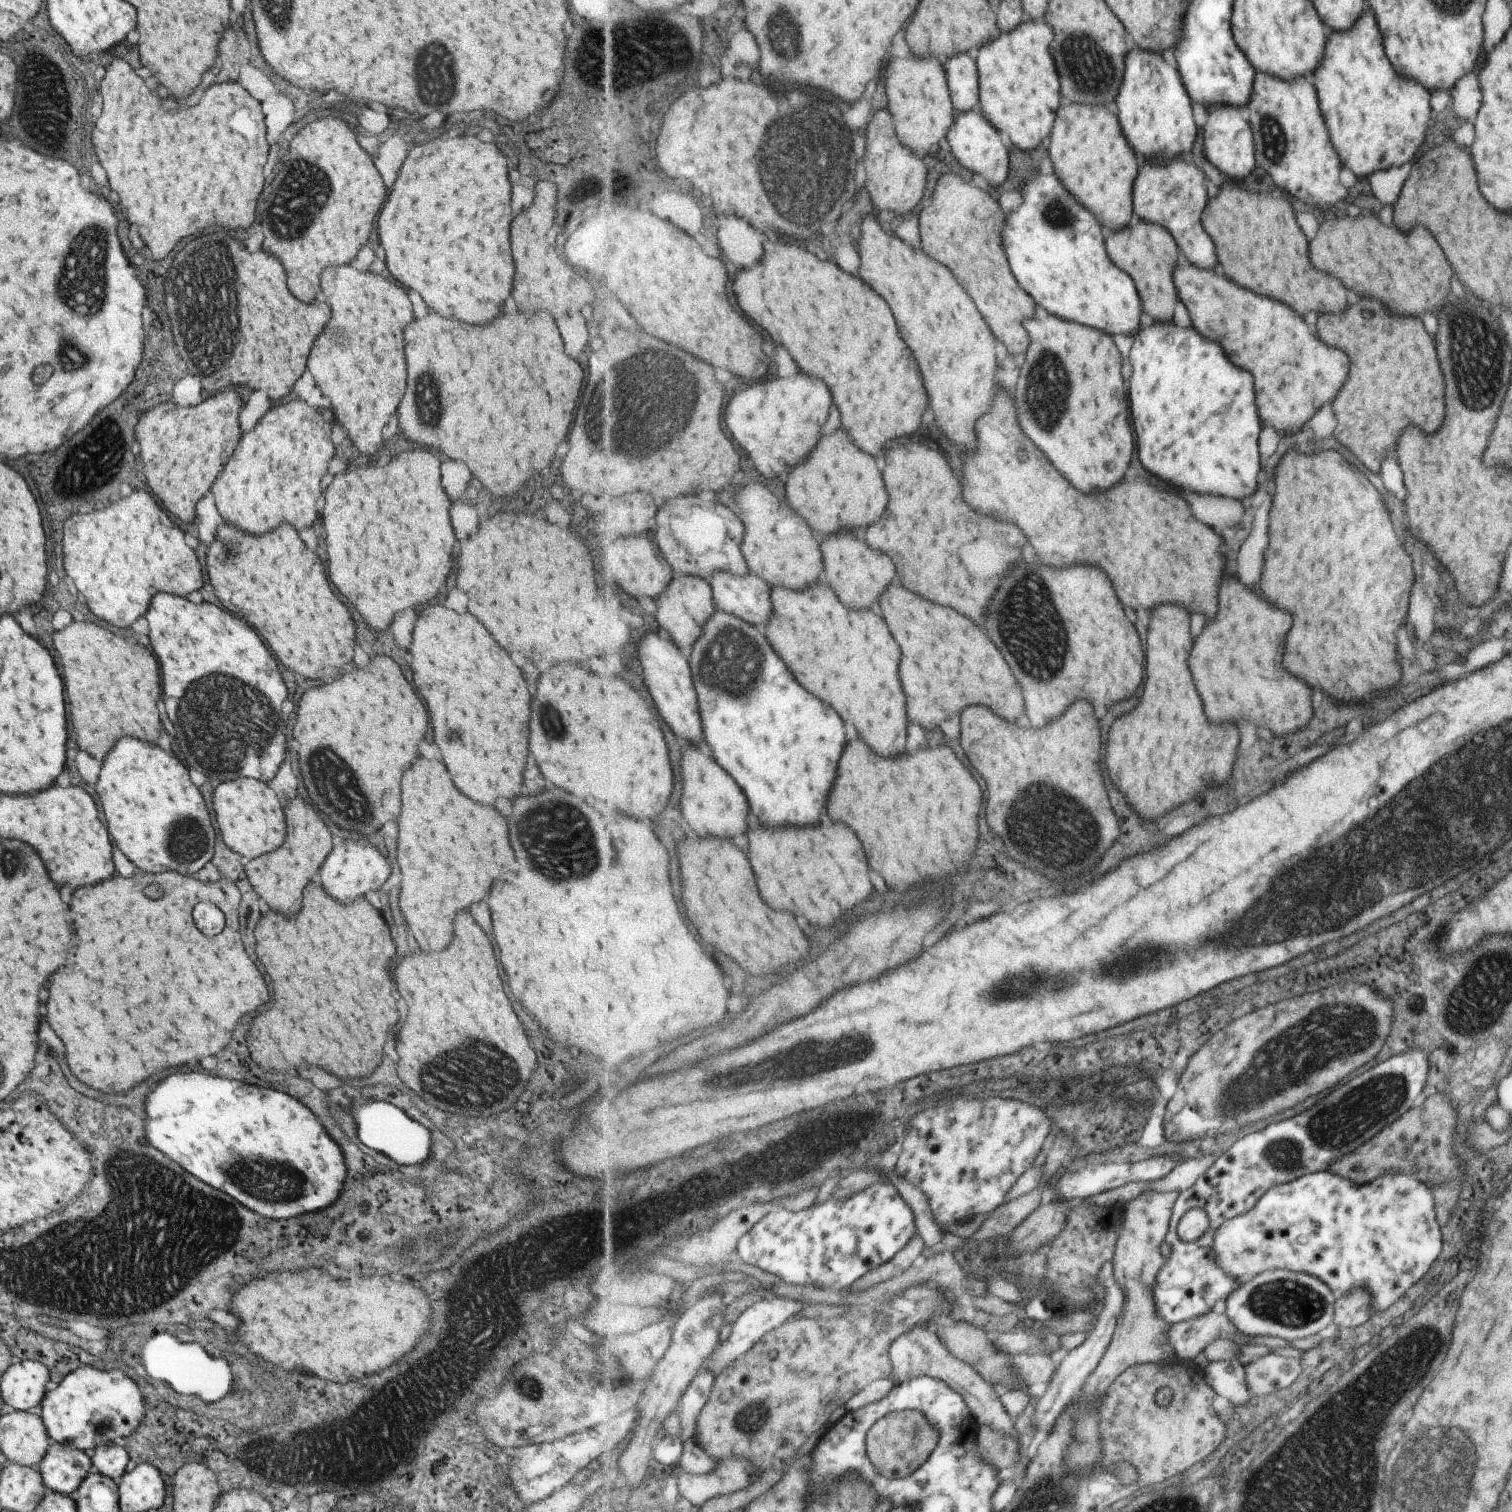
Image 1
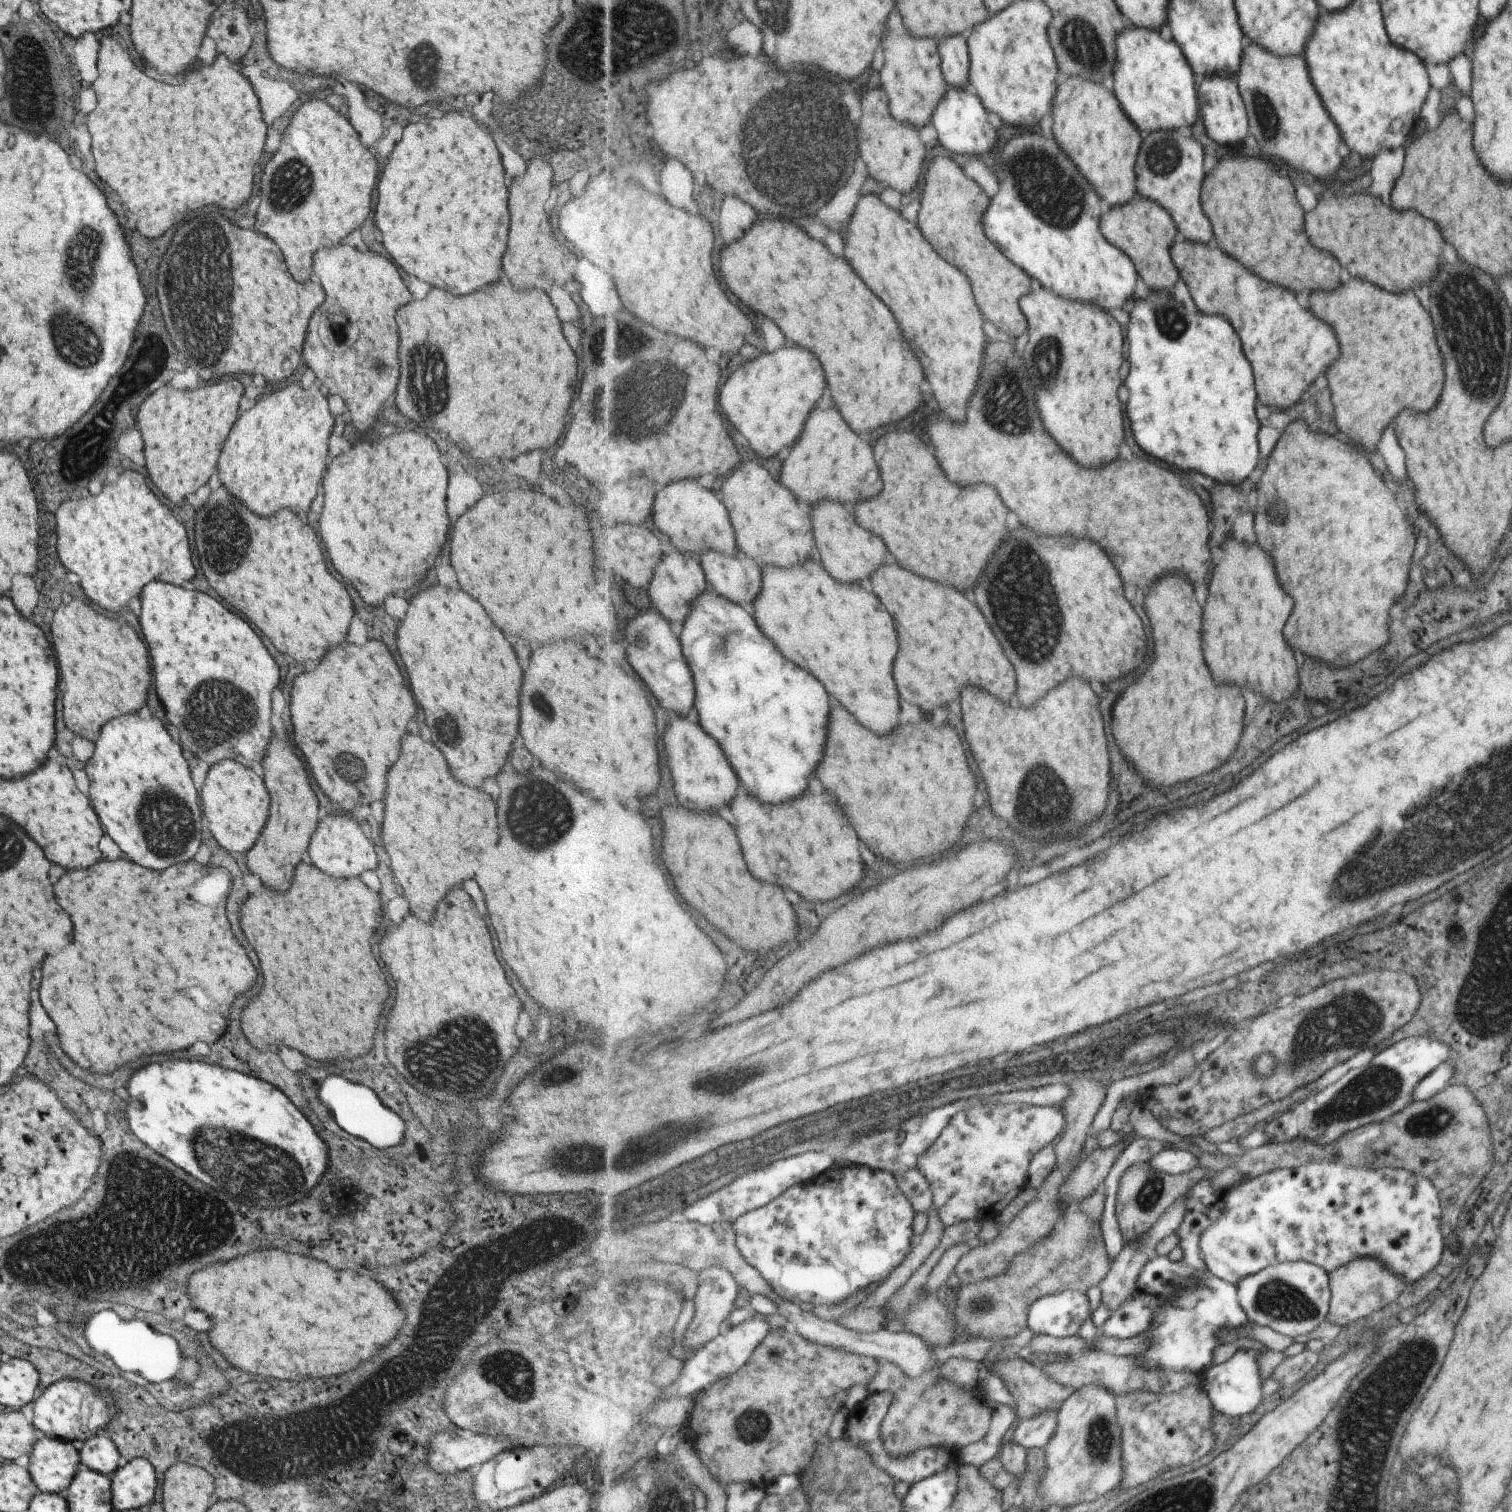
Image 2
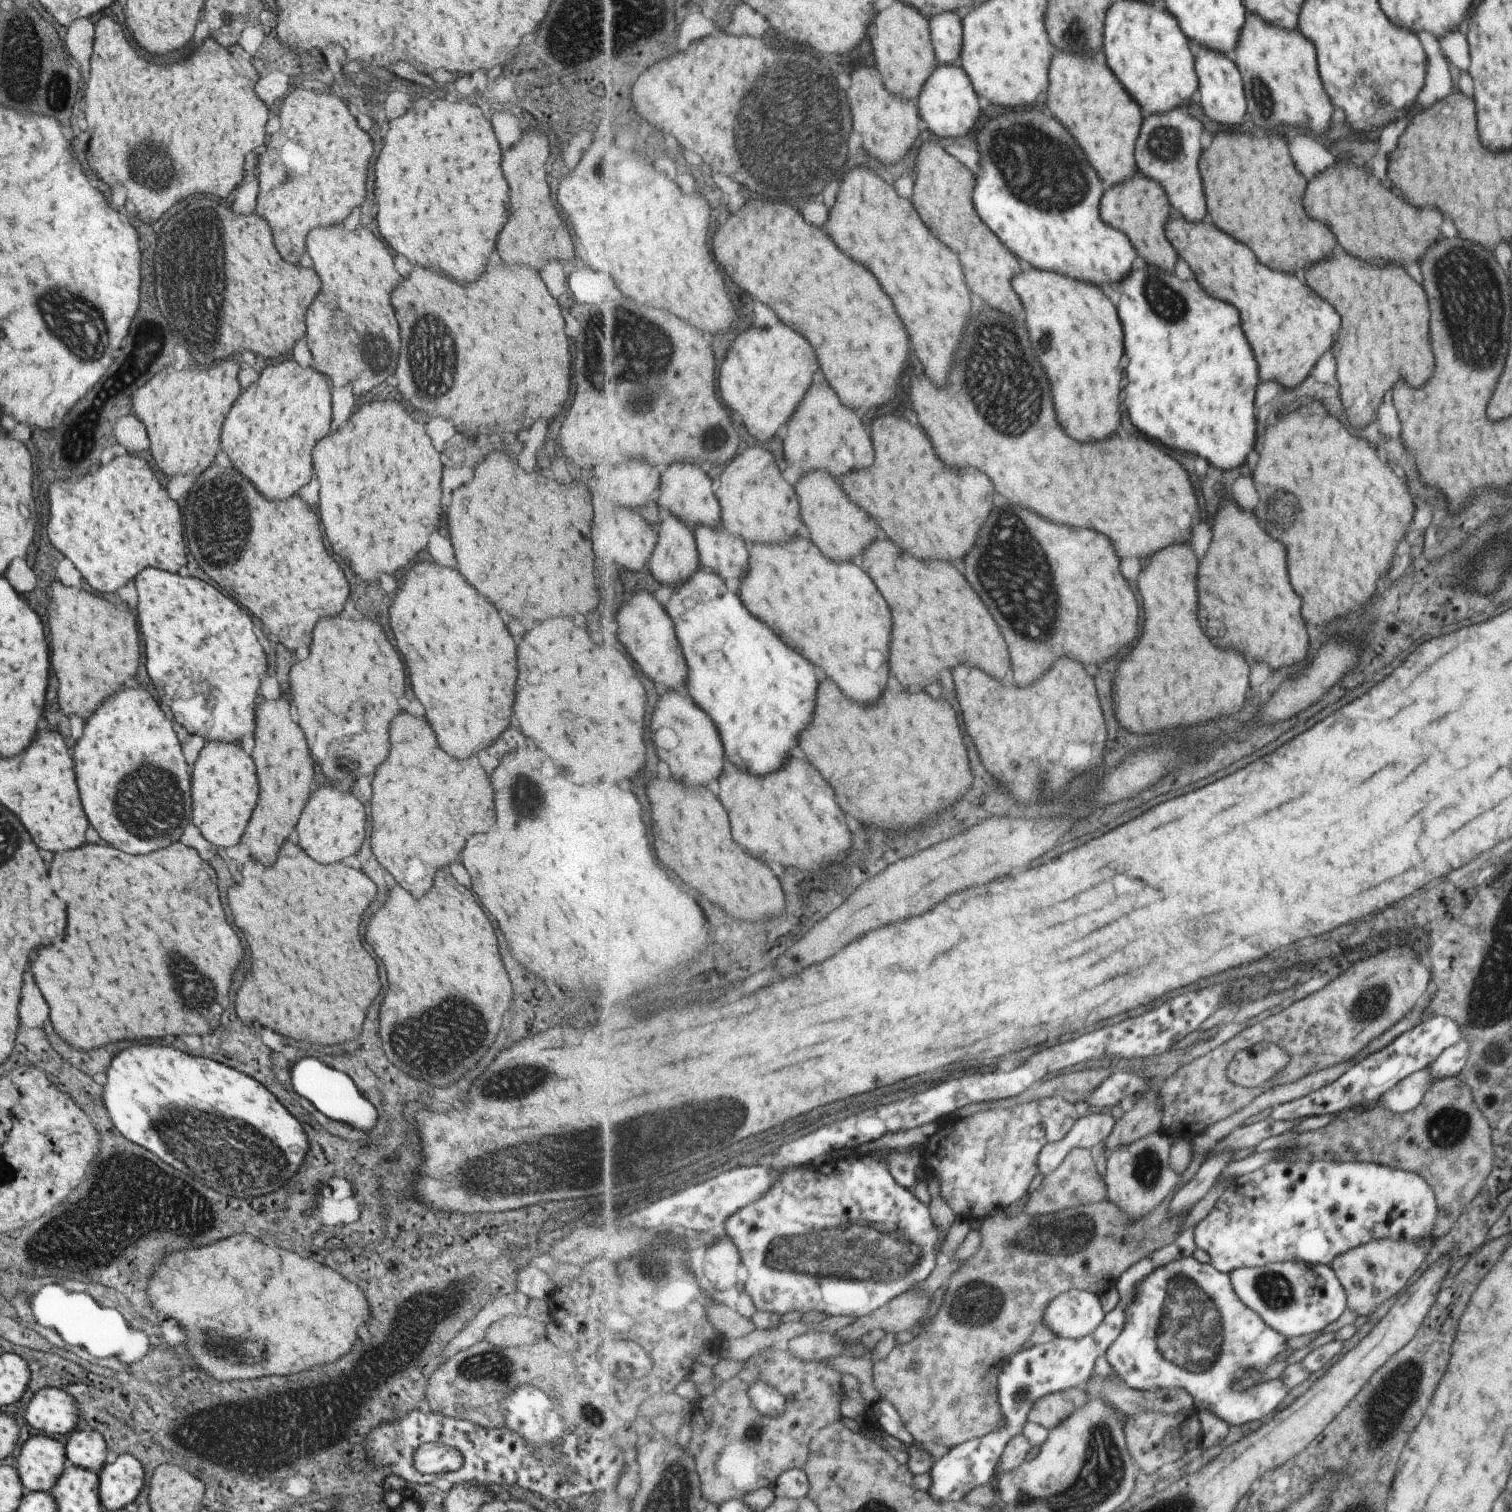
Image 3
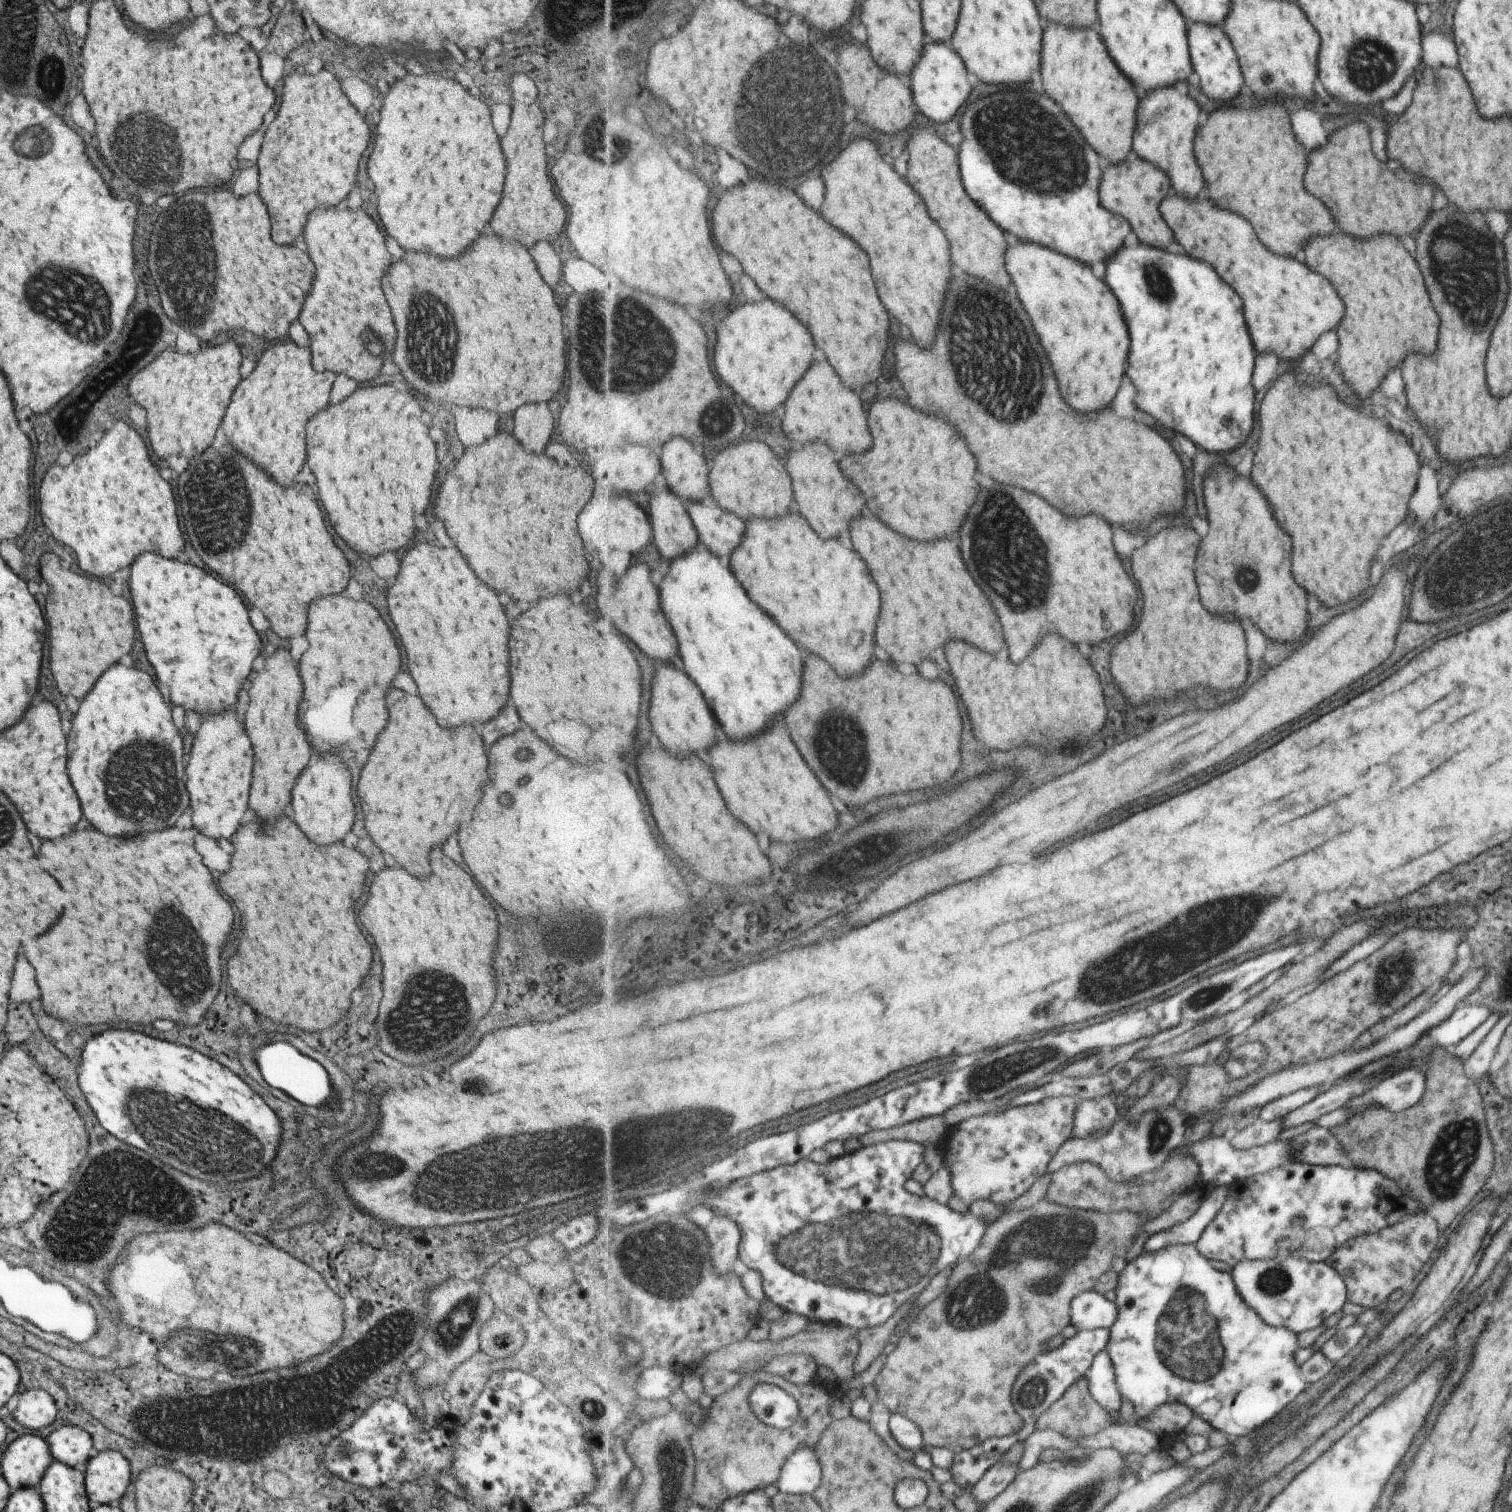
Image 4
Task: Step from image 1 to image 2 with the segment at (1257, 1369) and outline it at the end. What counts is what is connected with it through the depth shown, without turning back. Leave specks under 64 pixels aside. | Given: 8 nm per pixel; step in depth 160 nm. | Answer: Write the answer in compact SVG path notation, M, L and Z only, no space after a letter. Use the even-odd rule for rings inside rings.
M1303 1349L1298 1354L1283 1357L1282 1361L1274 1368L1270 1378L1281 1386L1288 1386L1303 1378L1318 1360L1319 1354Z

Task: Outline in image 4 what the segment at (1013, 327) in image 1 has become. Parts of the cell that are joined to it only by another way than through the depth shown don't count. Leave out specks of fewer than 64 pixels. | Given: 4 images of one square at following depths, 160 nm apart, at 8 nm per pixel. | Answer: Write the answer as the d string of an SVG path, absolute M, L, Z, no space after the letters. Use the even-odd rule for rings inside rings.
M922 127L914 130L913 138L909 141L909 182L911 186L923 196L927 198L925 204L933 216L933 220L945 228L949 240L951 240L951 250L955 256L955 264L959 268L963 268L967 274L985 280L989 284L995 284L1001 290L1009 290L1011 286L1011 278L1005 270L1005 260L1007 251L1010 250L1007 244L1007 238L1003 234L1003 229L970 197L970 193L966 191L966 185L962 177L962 168L960 164L960 152L956 146L953 146L947 140L943 140L937 134L931 134L929 130Z

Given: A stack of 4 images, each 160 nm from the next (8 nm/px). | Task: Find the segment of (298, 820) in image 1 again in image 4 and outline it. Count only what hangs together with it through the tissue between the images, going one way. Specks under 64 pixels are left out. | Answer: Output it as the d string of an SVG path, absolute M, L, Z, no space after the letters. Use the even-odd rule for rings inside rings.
M277 650L264 660L265 666L254 670L246 689L249 694L249 710L245 712L247 738L253 748L253 780L249 790L248 808L259 820L273 824L289 804L289 794L296 779L312 761L302 726L298 721L297 704L301 700L301 680L291 656L285 650Z

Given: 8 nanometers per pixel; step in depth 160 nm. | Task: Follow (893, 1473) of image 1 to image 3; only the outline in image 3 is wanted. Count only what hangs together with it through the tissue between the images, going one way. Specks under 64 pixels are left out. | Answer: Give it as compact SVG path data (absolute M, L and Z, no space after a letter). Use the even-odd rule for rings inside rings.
M1279 1084L1279 1088L1270 1088L1255 1097L1241 1114L1219 1121L1214 1127L1208 1128L1207 1132L1190 1138L1192 1149L1189 1168L1181 1173L1181 1180L1175 1186L1175 1190L1153 1212L1149 1212L1143 1218L1131 1218L1120 1214L1118 1208L1109 1200L1048 1215L1031 1216L1020 1213L1016 1217L1007 1218L1003 1210L999 1210L993 1213L991 1218L987 1218L981 1226L984 1246L950 1277L943 1304L936 1316L924 1325L924 1331L914 1336L912 1341L896 1343L885 1358L873 1363L871 1376L878 1398L895 1406L913 1440L923 1444L937 1443L951 1450L961 1443L980 1439L1002 1427L1004 1416L997 1396L999 1366L993 1366L993 1356L1011 1356L1021 1352L1019 1348L1023 1346L1023 1342L1031 1338L1035 1328L1044 1324L1047 1305L1053 1302L1056 1296L1069 1289L1085 1290L1094 1294L1101 1292L1110 1280L1117 1279L1127 1268L1133 1268L1138 1260L1146 1260L1148 1254L1159 1250L1164 1237L1161 1234L1164 1234L1169 1225L1168 1220L1171 1219L1168 1214L1170 1202L1176 1192L1199 1172L1201 1165L1211 1156L1212 1148L1223 1137L1231 1134L1231 1131L1242 1126L1241 1120L1251 1119L1251 1116L1261 1114L1267 1107L1295 1100L1295 1096L1291 1096L1291 1088L1295 1088L1295 1084ZM979 1344L983 1346L983 1350ZM979 1362L987 1366L985 1372L977 1370ZM955 1374L959 1390L957 1394L953 1392Z

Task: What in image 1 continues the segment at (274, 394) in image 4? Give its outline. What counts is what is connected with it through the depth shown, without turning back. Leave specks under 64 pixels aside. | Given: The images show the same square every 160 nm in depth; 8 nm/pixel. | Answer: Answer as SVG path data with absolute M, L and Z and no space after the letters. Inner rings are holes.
M292 400L287 404L271 408L253 428L243 434L225 464L223 472L217 475L217 480L210 486L210 493L215 500L215 508L225 525L239 528L245 534L265 535L283 523L293 526L297 532L313 526L317 518L315 502L321 496L321 478L327 472L329 460L333 456L333 446L329 440L331 426L315 414L305 402Z

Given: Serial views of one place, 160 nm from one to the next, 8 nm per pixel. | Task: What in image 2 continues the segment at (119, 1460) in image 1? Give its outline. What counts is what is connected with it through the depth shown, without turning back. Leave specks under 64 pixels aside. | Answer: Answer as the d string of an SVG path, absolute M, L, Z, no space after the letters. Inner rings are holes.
M95 1435L84 1440L77 1452L80 1463L99 1474L110 1476L117 1468L119 1453L111 1439Z

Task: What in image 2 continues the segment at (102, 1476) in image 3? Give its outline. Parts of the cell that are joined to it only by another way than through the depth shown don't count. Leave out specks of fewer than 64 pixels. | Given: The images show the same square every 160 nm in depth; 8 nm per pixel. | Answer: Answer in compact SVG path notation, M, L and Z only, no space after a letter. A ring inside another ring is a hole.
M134 1457L110 1474L110 1501L113 1511L149 1506L155 1496L155 1472L147 1459Z

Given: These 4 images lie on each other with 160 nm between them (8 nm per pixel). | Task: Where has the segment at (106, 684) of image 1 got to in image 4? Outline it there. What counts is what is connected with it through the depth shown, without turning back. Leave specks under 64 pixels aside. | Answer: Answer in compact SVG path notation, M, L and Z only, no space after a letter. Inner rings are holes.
M53 554L41 556L41 576L51 590L51 598L45 602L49 668L59 694L81 700L111 662L131 652L135 634L133 612L129 602L113 596L103 582L63 570Z

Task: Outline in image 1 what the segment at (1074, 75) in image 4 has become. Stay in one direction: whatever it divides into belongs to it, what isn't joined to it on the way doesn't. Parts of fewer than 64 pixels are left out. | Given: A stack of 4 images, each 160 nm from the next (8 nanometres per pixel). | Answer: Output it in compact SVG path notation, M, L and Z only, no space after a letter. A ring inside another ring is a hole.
M1069 104L1059 110L1059 120L1055 122L1055 132L1051 134L1051 148L1049 148L1055 174L1063 180L1065 188L1077 196L1077 200L1091 210L1107 230L1123 230L1131 224L1134 208L1134 185L1139 177L1139 160L1137 152L1127 142L1127 136L1123 134L1123 126L1119 126L1119 120L1105 108L1105 106L1079 106Z

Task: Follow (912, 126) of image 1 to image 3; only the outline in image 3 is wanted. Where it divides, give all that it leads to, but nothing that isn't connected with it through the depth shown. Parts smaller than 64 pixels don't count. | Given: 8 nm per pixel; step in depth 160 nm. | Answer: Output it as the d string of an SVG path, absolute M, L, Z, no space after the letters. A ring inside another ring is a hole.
M901 1L879 12L871 38L875 66L882 74L886 89L894 95L918 102L923 87L939 62L930 29L930 19Z

